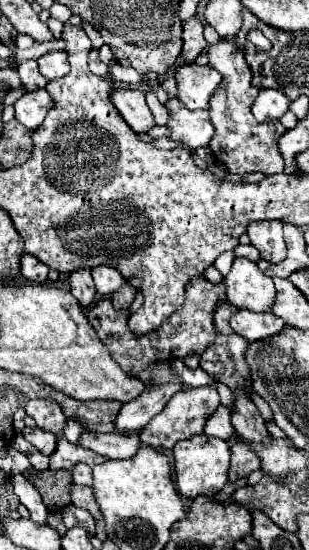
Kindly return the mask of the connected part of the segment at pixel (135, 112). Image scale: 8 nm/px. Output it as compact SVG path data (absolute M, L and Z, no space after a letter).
M118 89L112 95L112 101L124 121L136 131L136 133L148 133L156 123L154 117L146 105L146 97L142 91L132 89Z

